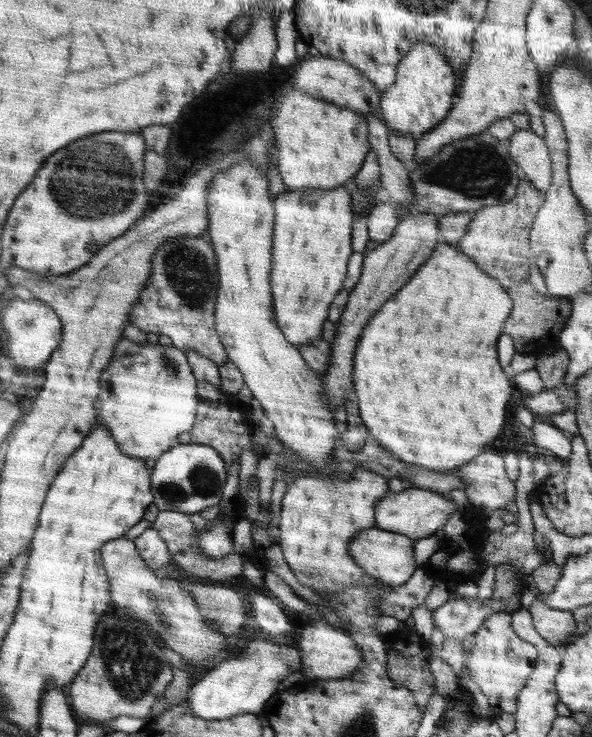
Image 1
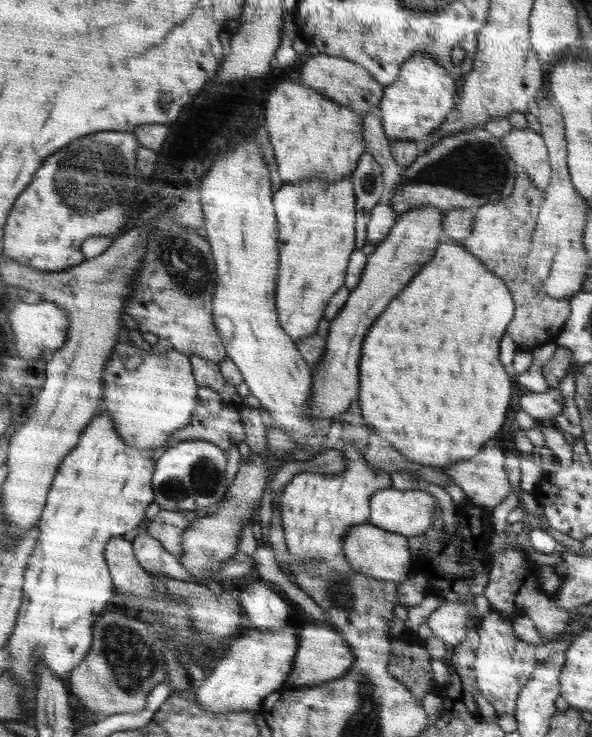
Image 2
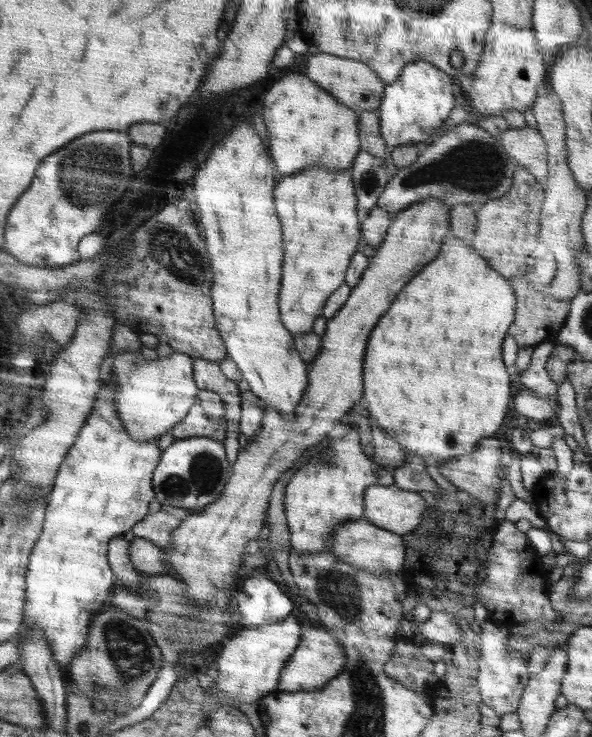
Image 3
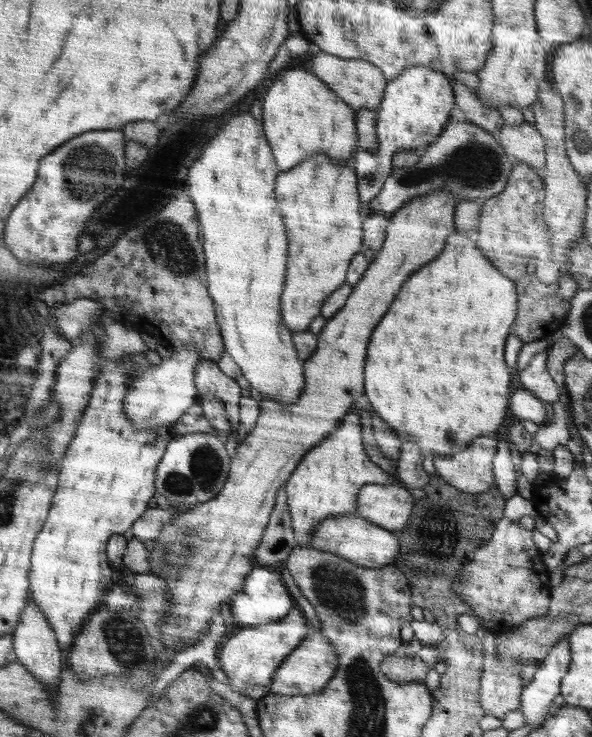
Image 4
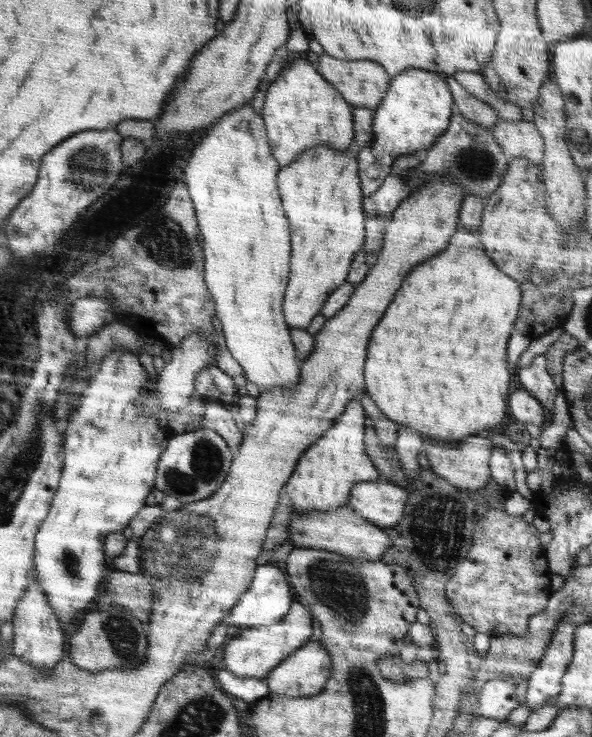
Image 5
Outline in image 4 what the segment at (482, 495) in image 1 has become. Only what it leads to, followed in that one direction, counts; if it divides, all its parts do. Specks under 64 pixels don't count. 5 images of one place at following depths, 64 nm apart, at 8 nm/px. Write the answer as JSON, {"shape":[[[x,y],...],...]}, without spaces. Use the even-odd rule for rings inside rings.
{"shape":[[[494,435],[476,437],[466,451],[434,458],[436,473],[462,492],[480,494],[491,490],[496,486],[493,460],[498,443]]]}

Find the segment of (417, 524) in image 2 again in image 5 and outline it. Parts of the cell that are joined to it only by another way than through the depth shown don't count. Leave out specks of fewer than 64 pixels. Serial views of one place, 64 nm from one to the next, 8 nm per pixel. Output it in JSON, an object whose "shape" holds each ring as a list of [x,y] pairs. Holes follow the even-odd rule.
{"shape":[[[384,480],[360,482],[350,492],[348,507],[367,522],[390,528],[400,523],[408,498],[406,489]]]}

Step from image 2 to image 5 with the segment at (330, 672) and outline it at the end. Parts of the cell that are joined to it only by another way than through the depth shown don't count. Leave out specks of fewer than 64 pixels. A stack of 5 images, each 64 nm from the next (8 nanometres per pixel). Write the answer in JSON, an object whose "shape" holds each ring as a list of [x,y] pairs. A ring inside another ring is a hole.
{"shape":[[[308,640],[298,650],[282,661],[268,674],[265,682],[270,694],[282,695],[288,698],[308,697],[319,693],[326,684],[332,670],[332,659],[321,641]]]}

